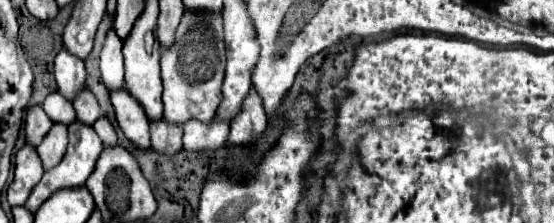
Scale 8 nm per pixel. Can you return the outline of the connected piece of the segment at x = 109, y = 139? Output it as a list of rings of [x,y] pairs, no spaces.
[[[104,115],[98,117],[94,129],[100,135],[100,139],[102,139],[104,145],[114,145],[116,143],[116,131],[114,131],[114,125],[112,125],[112,121],[108,117],[104,117]]]

